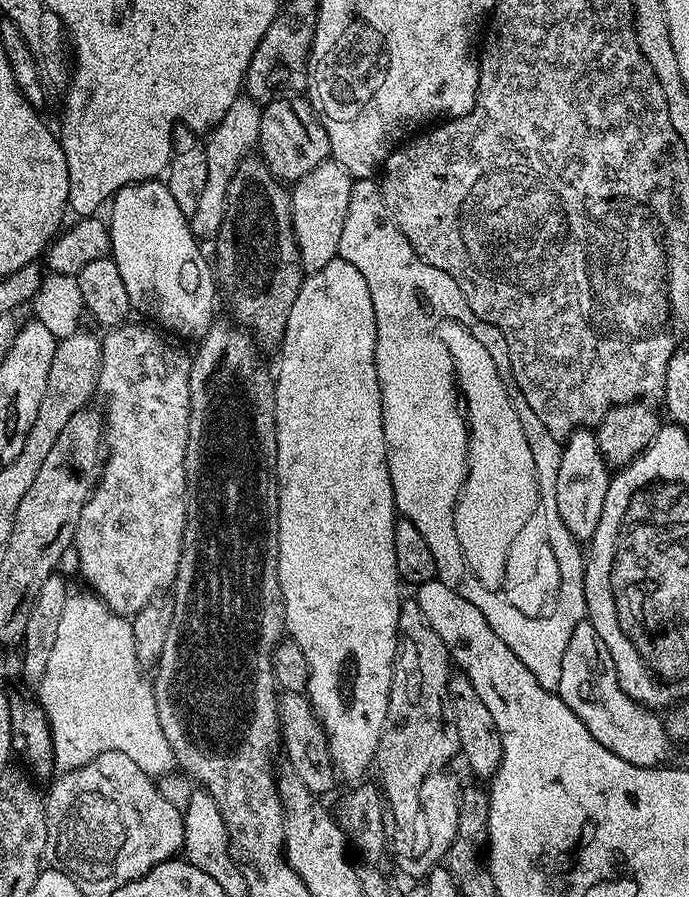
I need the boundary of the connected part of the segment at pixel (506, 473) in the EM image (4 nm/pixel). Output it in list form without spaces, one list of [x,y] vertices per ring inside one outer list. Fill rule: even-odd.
[[[441,319],[436,333],[438,338],[442,338],[446,350],[450,350],[450,358],[456,367],[458,392],[468,425],[468,475],[464,478],[464,489],[456,500],[454,530],[458,530],[458,546],[462,546],[462,558],[468,563],[468,569],[476,575],[483,588],[496,590],[504,580],[508,551],[516,535],[527,526],[528,519],[538,512],[540,491],[534,474],[534,456],[530,454],[526,434],[522,434],[518,410],[514,410],[514,402],[510,402],[510,394],[506,394],[506,386],[502,386],[502,378],[498,378],[498,366],[494,366],[494,358],[490,358],[486,346],[482,346],[482,342],[470,334],[468,324],[460,324],[456,320]]]

